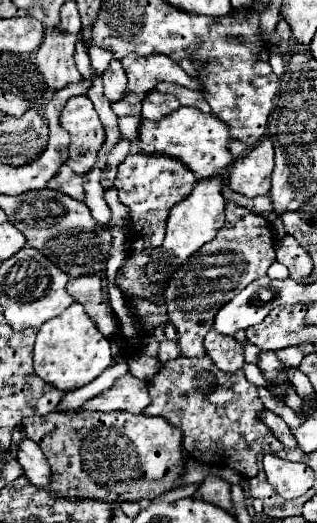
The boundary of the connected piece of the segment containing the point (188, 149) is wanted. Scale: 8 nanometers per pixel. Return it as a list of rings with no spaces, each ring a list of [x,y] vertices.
[[[179,107],[161,121],[143,121],[141,125],[141,143],[137,151],[143,153],[165,153],[175,159],[181,159],[189,169],[193,169],[197,179],[207,179],[215,175],[225,175],[233,163],[229,151],[229,127],[211,113],[203,113],[195,107]]]

